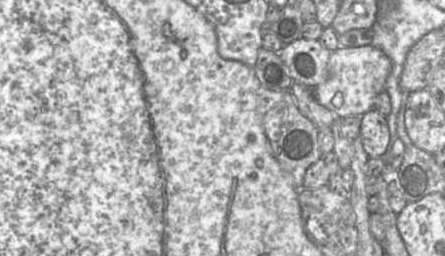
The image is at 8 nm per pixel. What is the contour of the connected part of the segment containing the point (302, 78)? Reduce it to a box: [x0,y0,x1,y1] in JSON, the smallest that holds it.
[279,37,331,88]

